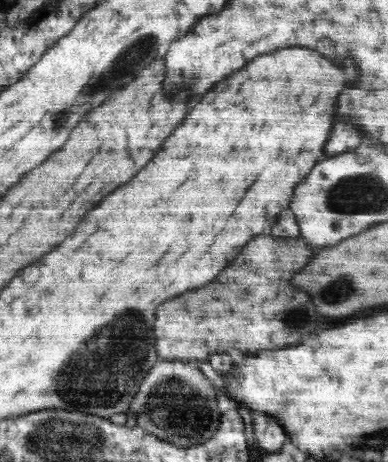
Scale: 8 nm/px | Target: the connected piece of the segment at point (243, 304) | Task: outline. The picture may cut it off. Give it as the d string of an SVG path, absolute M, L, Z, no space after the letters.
M256 236L244 246L238 258L218 274L216 282L160 304L154 322L158 360L206 364L210 354L228 350L280 350L296 344L300 336L316 332L318 316L314 304L310 304L306 292L290 286L290 276L296 276L302 264L314 254L306 244L301 237Z

